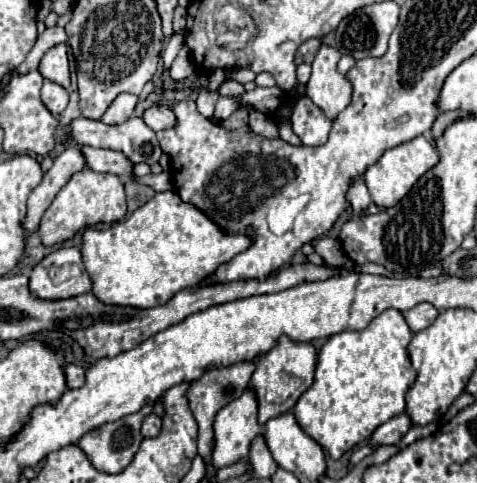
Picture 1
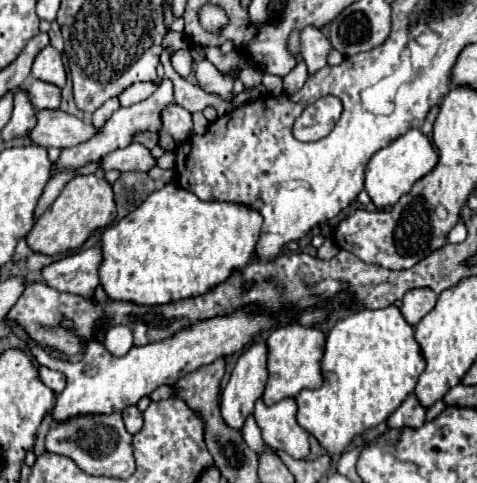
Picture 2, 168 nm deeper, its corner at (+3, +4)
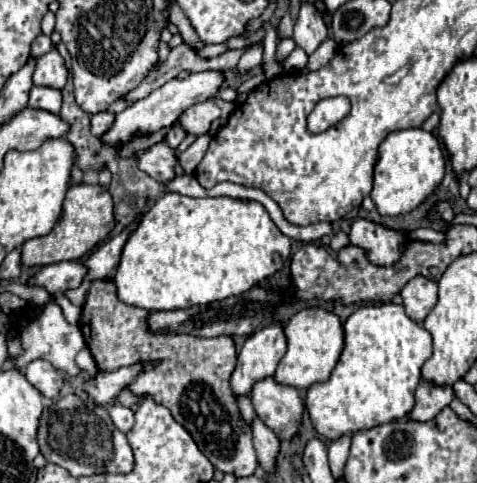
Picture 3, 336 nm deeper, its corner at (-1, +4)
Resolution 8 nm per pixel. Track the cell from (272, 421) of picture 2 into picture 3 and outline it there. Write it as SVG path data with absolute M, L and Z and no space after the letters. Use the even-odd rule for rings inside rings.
M268 376L252 386L250 400L256 414L278 438L294 438L298 434L304 402L296 388L284 386Z

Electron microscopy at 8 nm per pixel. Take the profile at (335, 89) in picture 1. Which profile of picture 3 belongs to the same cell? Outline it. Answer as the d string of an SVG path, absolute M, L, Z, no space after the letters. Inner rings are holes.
M306 2L300 6L298 18L294 22L294 42L306 52L312 54L328 36L328 28L322 20L322 14L314 4Z

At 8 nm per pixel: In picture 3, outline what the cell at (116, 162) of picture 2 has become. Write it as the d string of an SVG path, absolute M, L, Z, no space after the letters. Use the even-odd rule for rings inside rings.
M158 142L150 150L146 150L146 154L142 154L138 168L144 170L146 174L150 174L156 182L166 184L166 182L174 180L176 164L178 164L176 150L168 148L168 144L164 144L164 142Z

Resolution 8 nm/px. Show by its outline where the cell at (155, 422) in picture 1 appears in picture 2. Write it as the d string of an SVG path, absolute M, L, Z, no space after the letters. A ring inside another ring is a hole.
M128 406L128 408L122 412L122 416L124 416L126 430L128 430L130 434L136 434L136 432L140 432L140 428L144 426L142 412L140 412L136 406Z

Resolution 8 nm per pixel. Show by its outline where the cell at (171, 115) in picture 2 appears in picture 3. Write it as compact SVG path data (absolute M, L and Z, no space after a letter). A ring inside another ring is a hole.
M210 98L206 102L194 104L192 108L188 108L182 116L180 116L180 124L188 134L206 134L210 124L214 120L228 120L228 116L232 114L234 104L232 102L224 102L220 98Z

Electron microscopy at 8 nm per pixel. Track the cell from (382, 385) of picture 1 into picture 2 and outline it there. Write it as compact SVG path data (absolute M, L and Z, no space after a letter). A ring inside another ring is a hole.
M396 306L370 310L362 308L342 318L328 334L326 348L322 356L322 378L324 384L316 390L302 390L298 394L298 424L308 430L328 454L342 454L344 448L356 436L372 430L384 422L404 400L414 392L418 376L424 372L424 358L418 342L414 340L414 328L402 318Z

